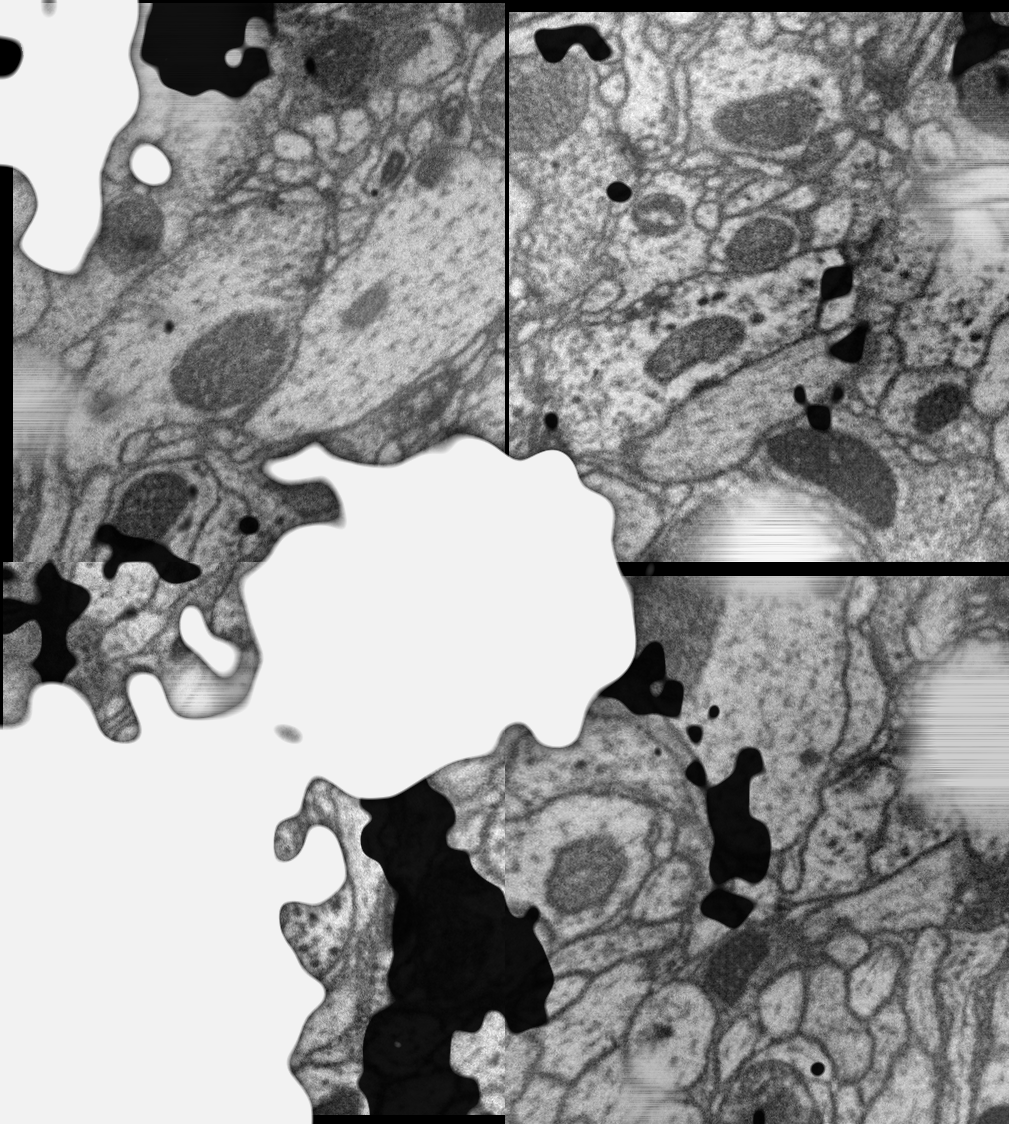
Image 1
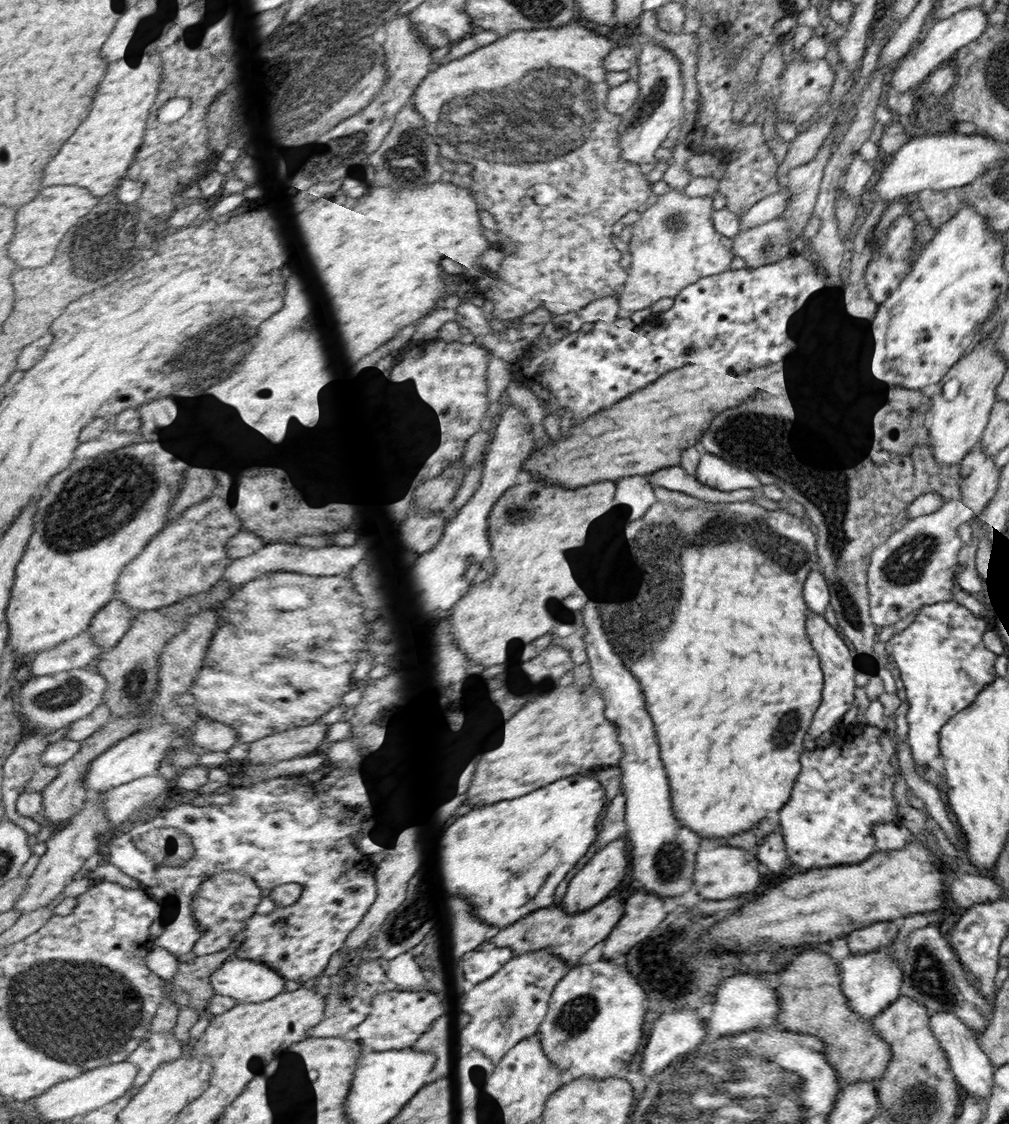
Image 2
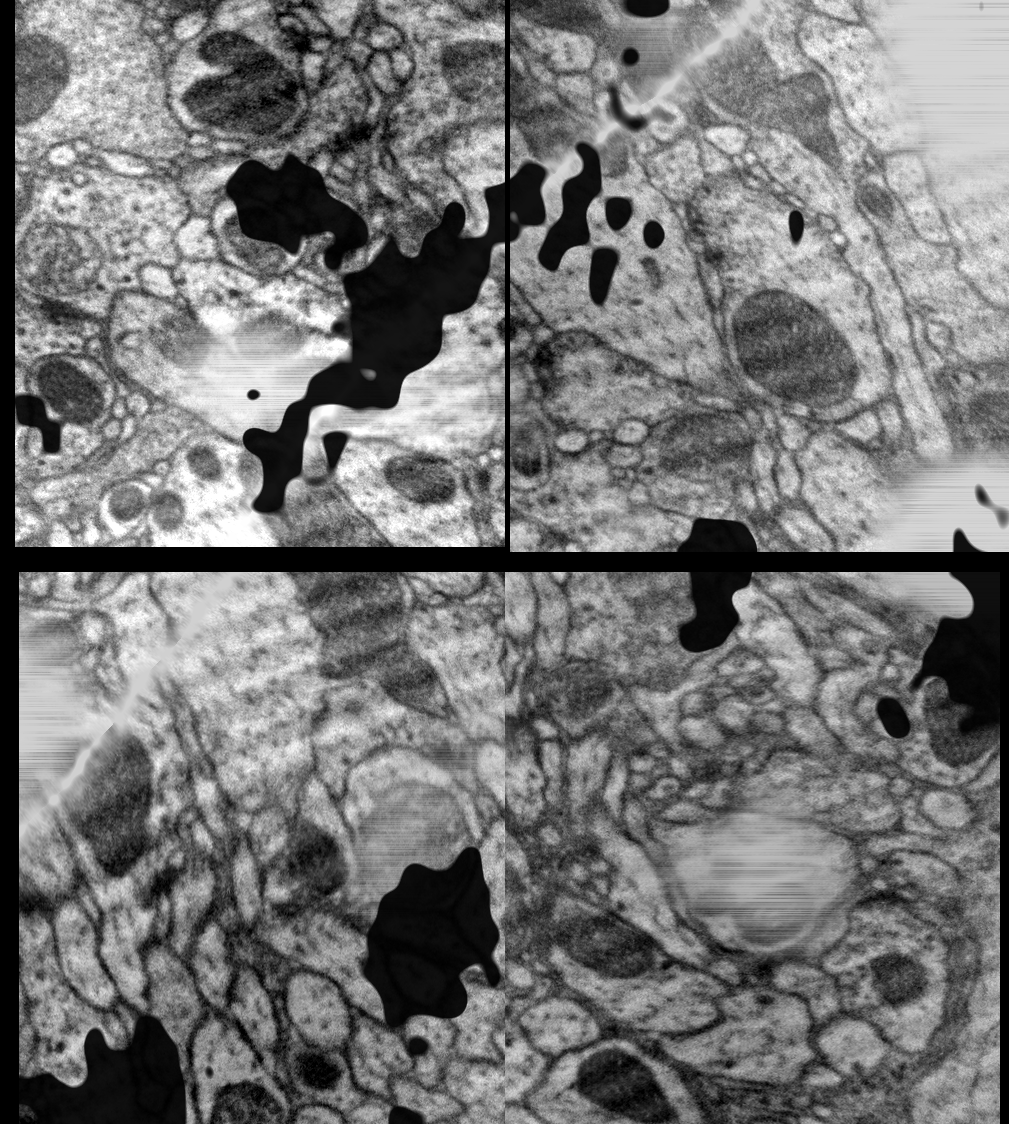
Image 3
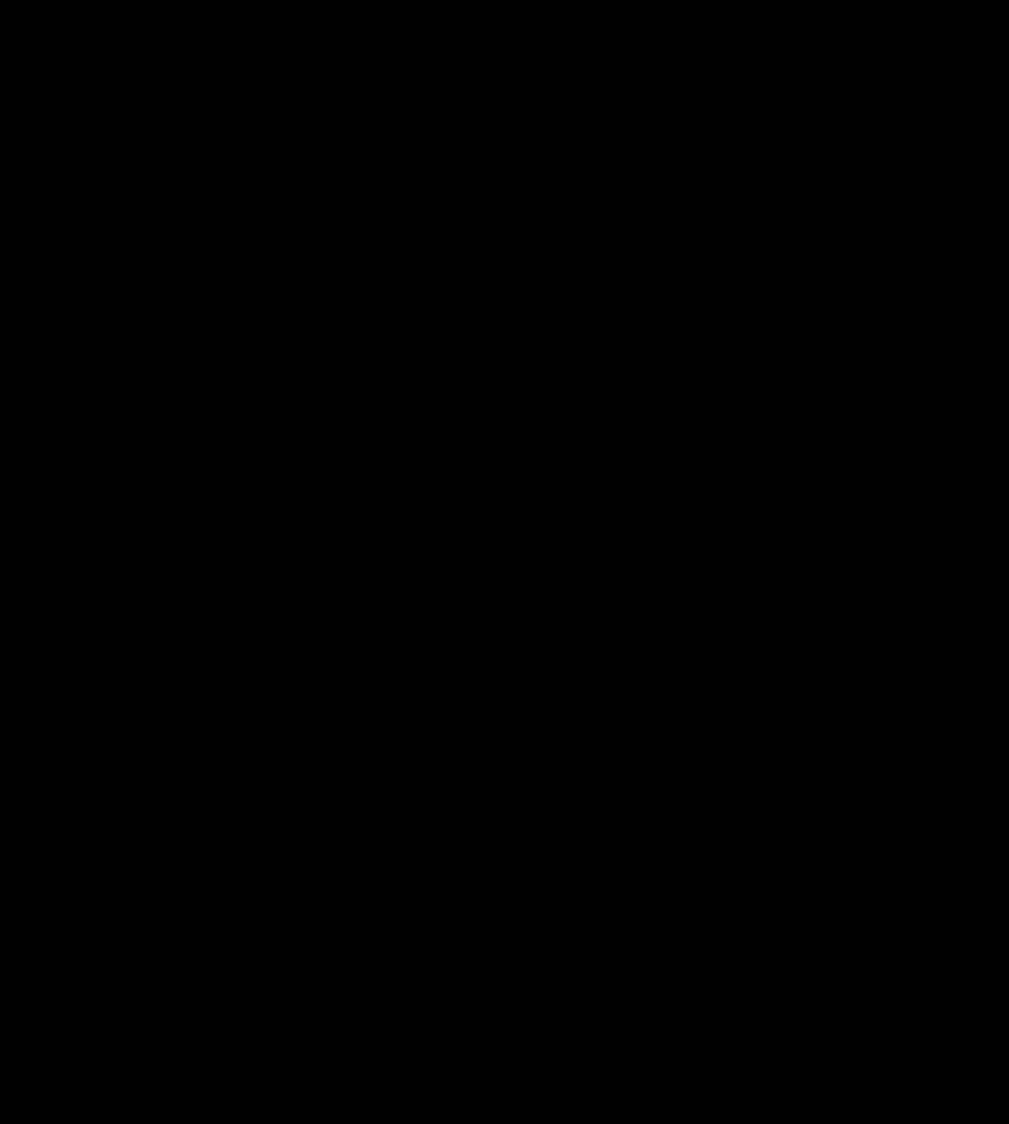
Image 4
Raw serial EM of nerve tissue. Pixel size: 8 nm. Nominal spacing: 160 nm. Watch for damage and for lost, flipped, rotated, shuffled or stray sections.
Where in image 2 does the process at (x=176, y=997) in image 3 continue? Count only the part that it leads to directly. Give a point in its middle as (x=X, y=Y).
(x=814, y=1011)

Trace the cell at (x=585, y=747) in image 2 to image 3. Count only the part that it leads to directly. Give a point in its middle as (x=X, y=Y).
(x=356, y=720)

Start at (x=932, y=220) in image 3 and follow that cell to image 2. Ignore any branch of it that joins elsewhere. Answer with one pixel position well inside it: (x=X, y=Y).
(x=44, y=219)

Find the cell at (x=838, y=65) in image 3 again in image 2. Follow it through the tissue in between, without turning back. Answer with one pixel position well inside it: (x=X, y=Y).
(x=97, y=154)

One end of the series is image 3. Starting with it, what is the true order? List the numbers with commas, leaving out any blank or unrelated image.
3, 1, 2

